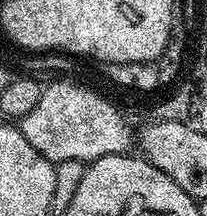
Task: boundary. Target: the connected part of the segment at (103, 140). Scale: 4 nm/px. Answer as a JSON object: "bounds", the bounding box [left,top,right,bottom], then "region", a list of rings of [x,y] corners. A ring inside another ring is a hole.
{"bounds":[18,84,134,165],"region":[[[47,84],[40,92],[38,105],[34,105],[34,109],[26,113],[26,117],[19,119],[18,126],[22,137],[26,137],[26,141],[30,141],[30,145],[34,145],[38,153],[42,153],[42,157],[46,157],[54,164],[62,161],[82,161],[87,165],[107,155],[131,152],[134,147],[128,141],[128,130],[124,123],[121,123],[120,116],[116,115],[107,103],[96,98],[96,95],[88,94],[88,91],[82,91],[79,87]]]}

